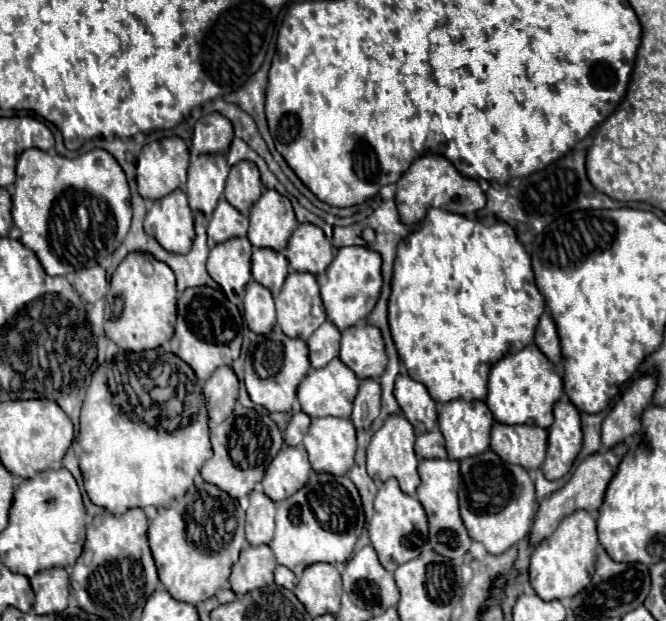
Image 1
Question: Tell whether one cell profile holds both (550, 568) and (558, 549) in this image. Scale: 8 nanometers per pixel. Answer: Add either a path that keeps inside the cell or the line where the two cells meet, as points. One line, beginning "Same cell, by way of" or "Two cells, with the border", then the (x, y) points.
Same cell, by way of (550, 558)

